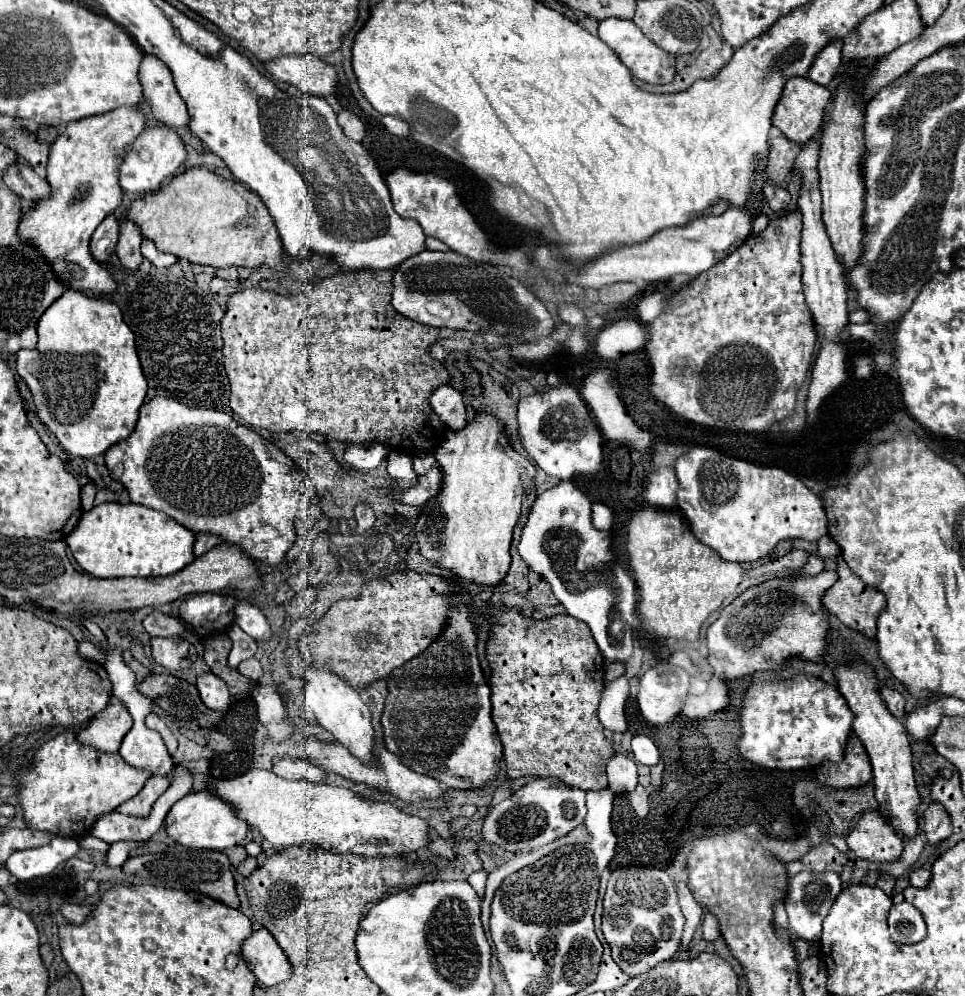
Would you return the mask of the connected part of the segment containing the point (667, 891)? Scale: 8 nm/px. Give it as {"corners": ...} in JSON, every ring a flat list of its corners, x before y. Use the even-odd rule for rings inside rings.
{"corners":[[625,866,615,870,609,876,607,892,603,898,603,934,605,940,611,946,613,960,619,964,619,968,629,976,639,976,653,968,661,960,669,960,675,956,681,944,685,918,681,914,681,908,677,904,677,892,675,884,667,876,667,872,659,868,637,868,637,866]]}

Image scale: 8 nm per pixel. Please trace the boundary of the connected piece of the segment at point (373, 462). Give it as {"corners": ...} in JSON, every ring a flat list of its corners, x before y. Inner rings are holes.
{"corners":[[383,442,349,444,345,448,345,462,357,470,373,470,389,456,389,448]]}

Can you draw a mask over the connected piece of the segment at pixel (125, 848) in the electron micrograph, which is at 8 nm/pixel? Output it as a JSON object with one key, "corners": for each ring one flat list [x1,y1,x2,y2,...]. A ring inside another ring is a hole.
{"corners":[[117,842,117,844,111,844,109,852,107,852,107,858,103,860,107,866,123,866,123,862,129,858,129,852,135,848,135,846,141,846,145,842]]}

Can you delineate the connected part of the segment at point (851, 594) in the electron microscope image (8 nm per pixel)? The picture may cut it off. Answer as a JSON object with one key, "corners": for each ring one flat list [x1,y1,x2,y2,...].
{"corners":[[839,554,837,556,837,582,825,592,825,596,823,596,823,604,825,604,825,608,831,612,831,614,835,614,845,626,849,626,851,630,857,630,857,632,861,632,861,634,865,634,865,636,869,636,869,638,873,638,875,636,875,626,877,626,877,618,879,618,879,612,885,608,885,596,883,594,879,594,879,590,877,588,873,588,873,586,867,586,857,574,853,574,851,570,849,570,849,566,845,564,845,560,843,560,843,556]]}

